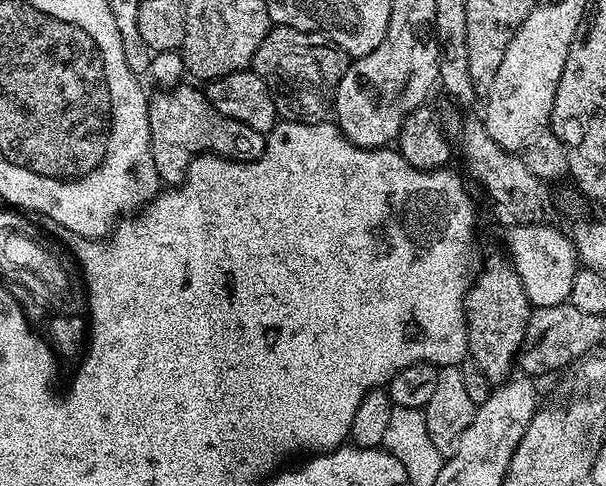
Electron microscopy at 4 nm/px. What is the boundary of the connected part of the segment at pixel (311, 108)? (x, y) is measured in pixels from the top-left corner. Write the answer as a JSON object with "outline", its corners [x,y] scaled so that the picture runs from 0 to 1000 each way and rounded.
{"outline":[[[444,56],[432,95],[419,111],[413,140],[439,169],[455,202],[455,226],[477,247],[507,249],[520,230],[550,212],[558,169],[571,152],[578,117],[553,80],[533,66],[500,66],[490,58]]]}

